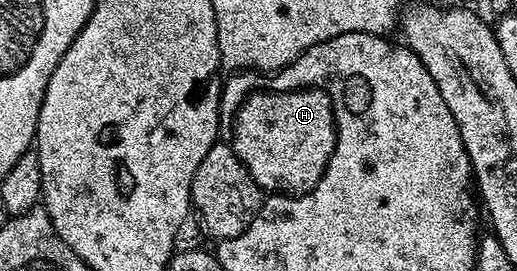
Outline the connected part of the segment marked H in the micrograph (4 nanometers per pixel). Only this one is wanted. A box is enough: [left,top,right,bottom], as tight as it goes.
[230,90,336,190]

